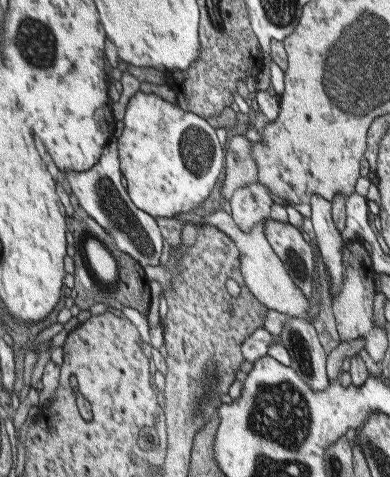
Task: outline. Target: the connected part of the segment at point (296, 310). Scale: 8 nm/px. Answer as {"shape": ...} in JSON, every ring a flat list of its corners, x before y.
{"shape":[[215,210,211,214,203,216,204,223,214,226,225,234,234,243,239,255,239,269,242,282,246,291,254,293,254,296,262,302,267,309,277,310,286,316,301,318,306,315,310,306,309,300,295,287,291,281,283,263,275,255,269,242,264,236,264,222,258,221,251,231,241,231,233,221,231,215,222,210]]}

